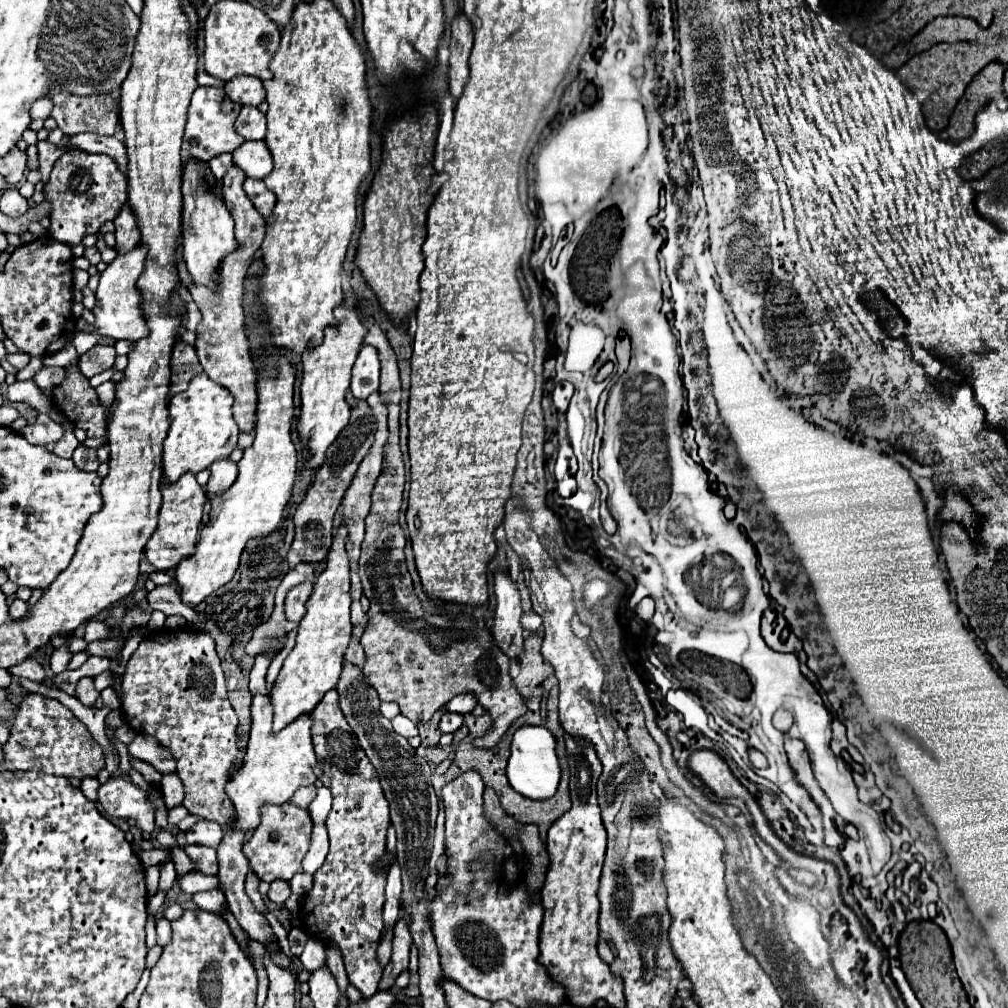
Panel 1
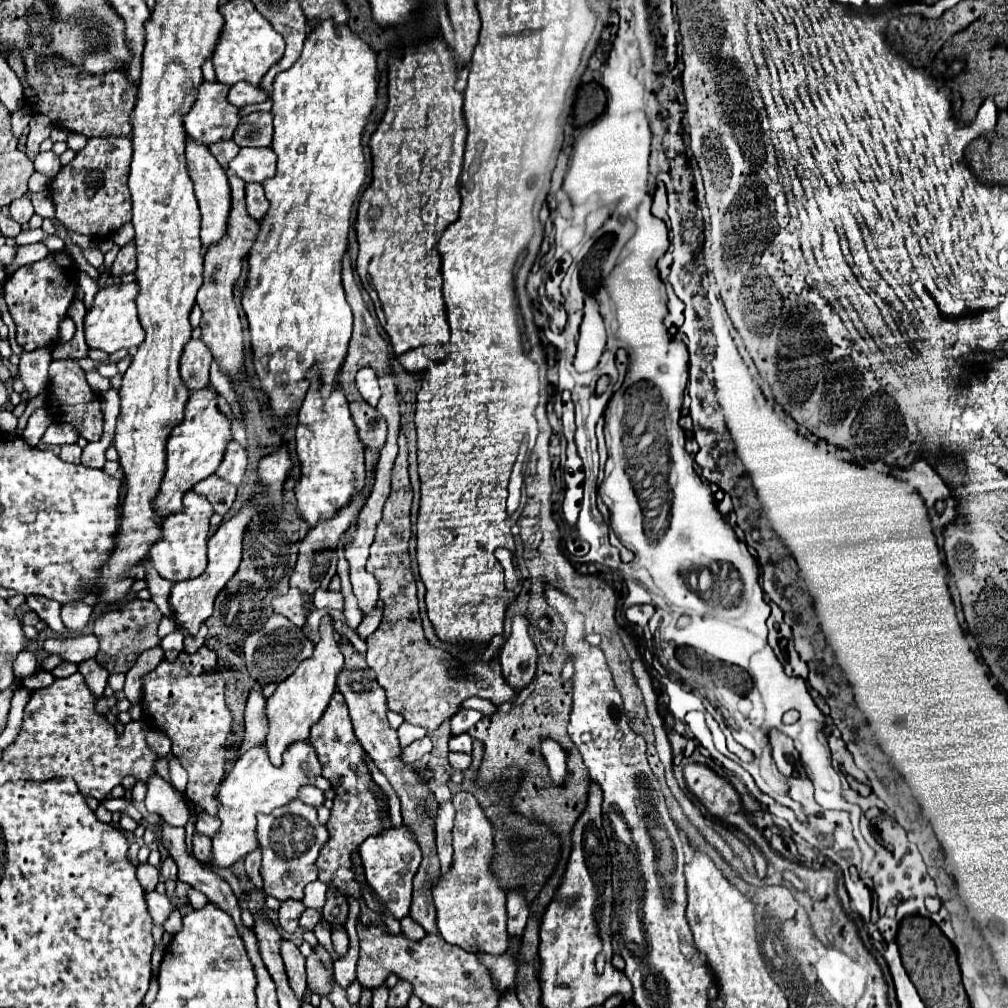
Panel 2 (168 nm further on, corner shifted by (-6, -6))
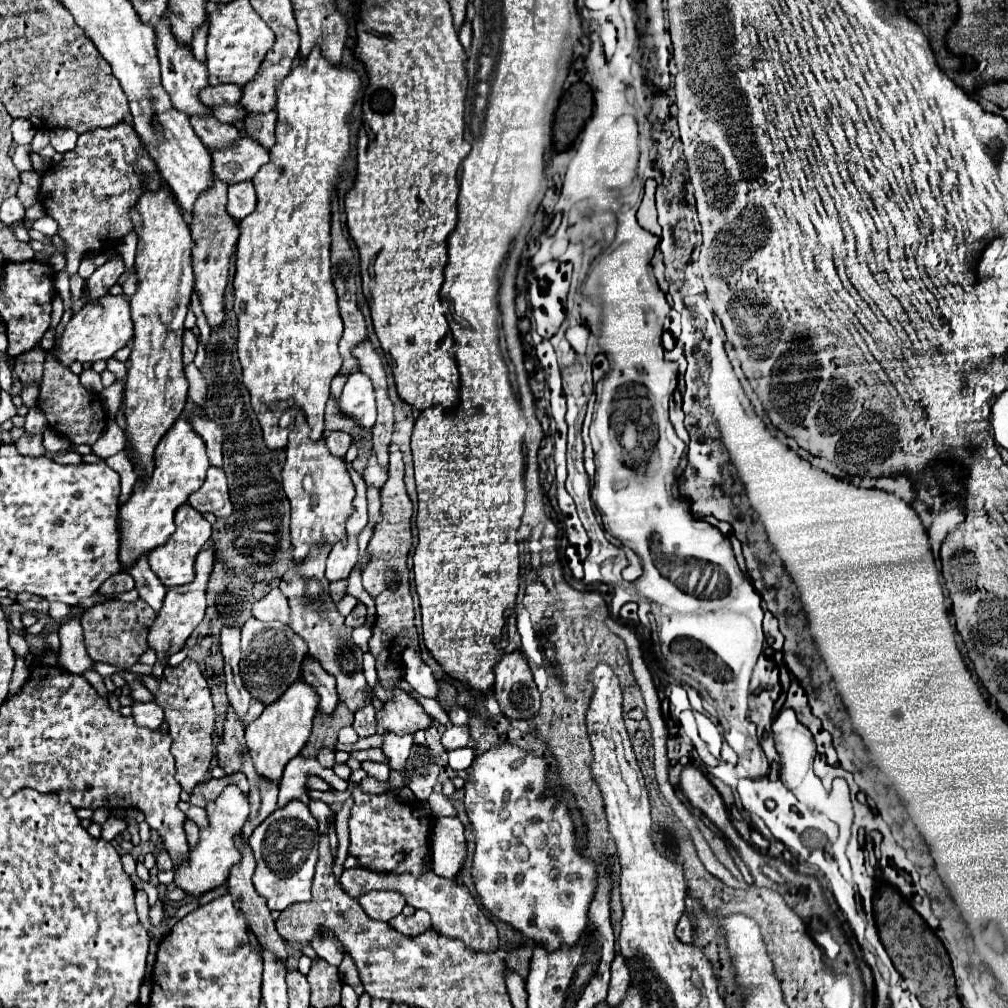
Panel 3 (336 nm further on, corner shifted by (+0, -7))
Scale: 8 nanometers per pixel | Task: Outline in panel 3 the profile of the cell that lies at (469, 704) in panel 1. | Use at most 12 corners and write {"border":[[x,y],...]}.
{"border":[[449,726],[441,738],[445,750],[467,746],[469,726]]}

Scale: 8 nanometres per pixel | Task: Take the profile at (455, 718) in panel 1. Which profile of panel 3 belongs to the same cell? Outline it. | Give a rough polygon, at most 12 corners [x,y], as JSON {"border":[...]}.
{"border":[[455,748],[449,752],[449,766],[465,770],[473,764],[471,748]]}

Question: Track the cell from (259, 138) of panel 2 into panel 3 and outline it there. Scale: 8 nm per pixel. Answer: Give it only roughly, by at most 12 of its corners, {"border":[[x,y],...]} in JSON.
{"border":[[275,110],[251,114],[241,132],[271,148],[275,144]]}

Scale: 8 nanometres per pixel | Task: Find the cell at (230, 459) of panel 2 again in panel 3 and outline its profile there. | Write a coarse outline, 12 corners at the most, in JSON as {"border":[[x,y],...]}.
{"border":[[205,416],[193,430],[205,440],[209,462],[223,468],[223,432]]}

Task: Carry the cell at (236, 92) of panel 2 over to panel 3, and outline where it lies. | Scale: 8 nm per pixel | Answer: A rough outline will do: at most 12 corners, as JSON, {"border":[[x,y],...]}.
{"border":[[237,84],[207,86],[203,104],[211,108],[239,104],[243,96]]}

